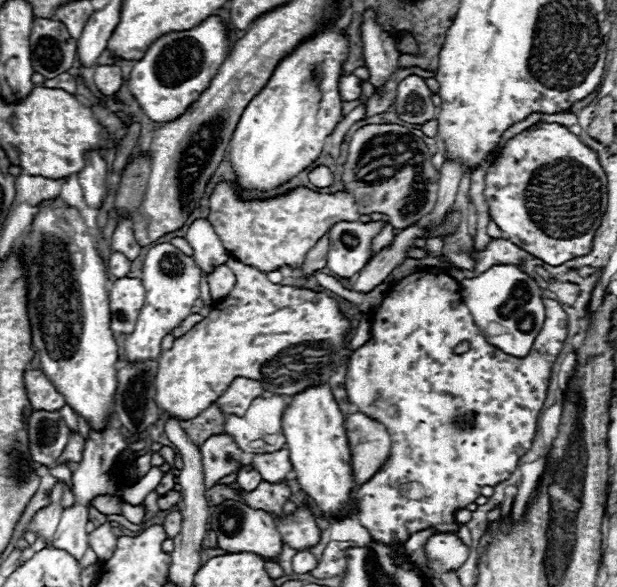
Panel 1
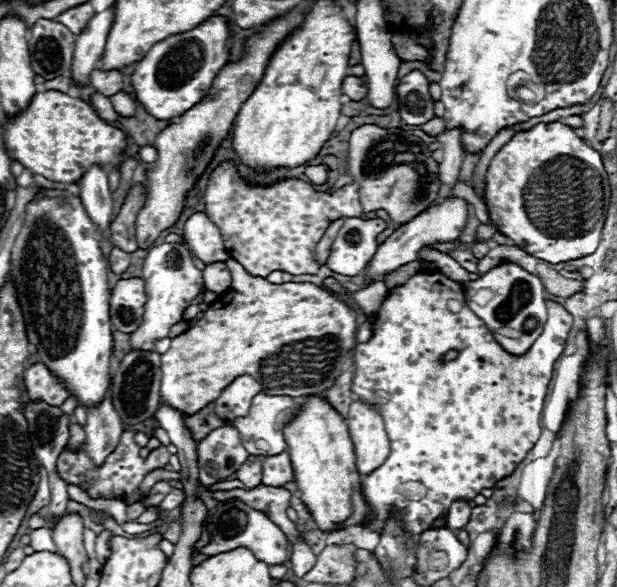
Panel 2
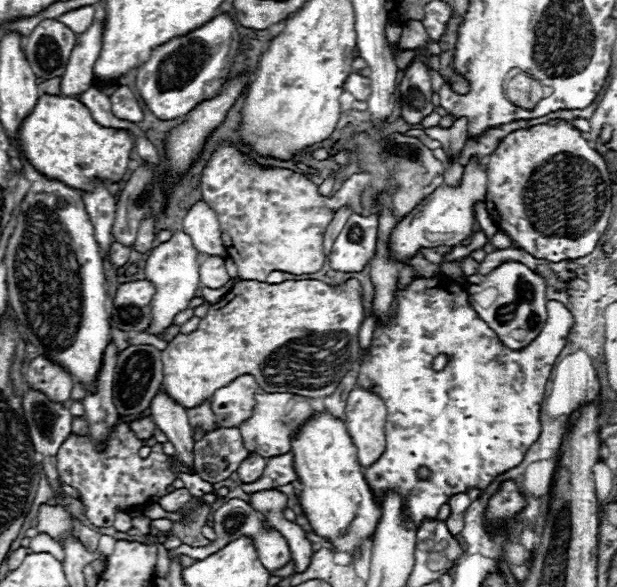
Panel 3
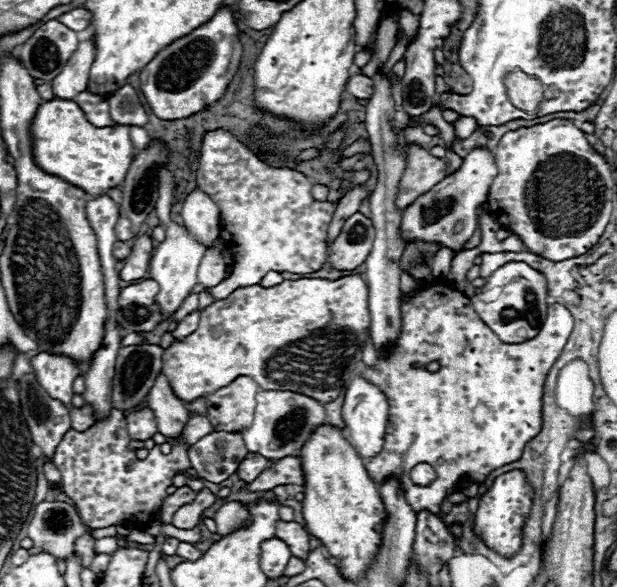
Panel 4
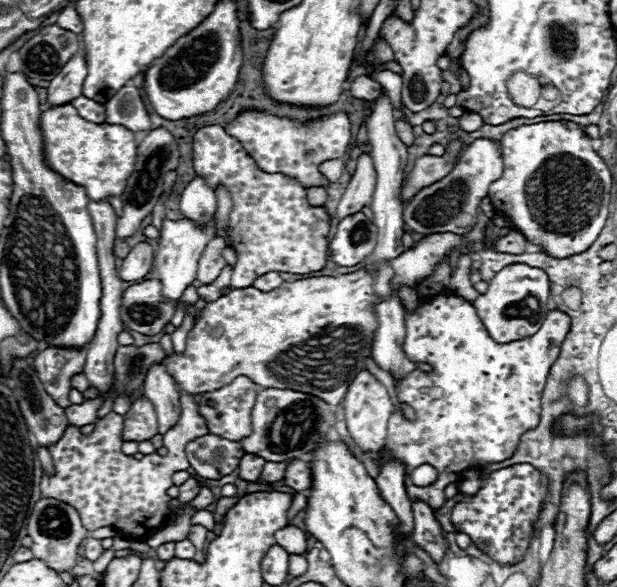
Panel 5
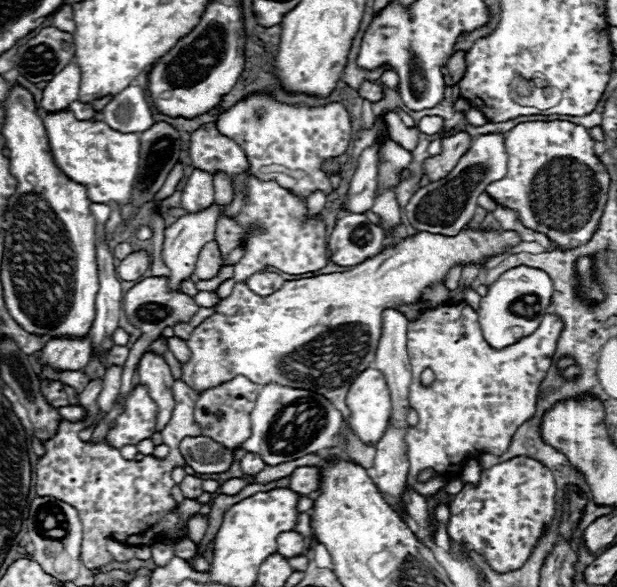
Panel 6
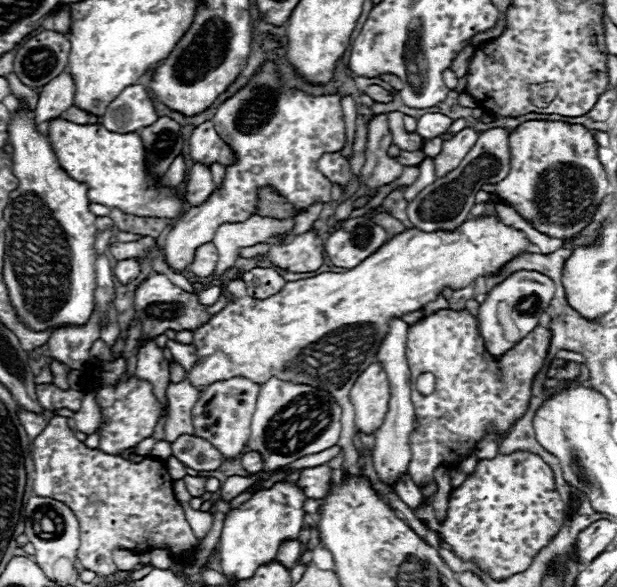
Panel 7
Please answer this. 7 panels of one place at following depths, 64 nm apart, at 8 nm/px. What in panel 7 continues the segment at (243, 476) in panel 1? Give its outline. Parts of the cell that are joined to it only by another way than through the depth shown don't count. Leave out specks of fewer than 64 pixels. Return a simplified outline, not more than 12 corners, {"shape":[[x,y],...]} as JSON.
{"shape":[[256,452],[242,454],[242,468],[250,474],[262,470],[262,458]]}

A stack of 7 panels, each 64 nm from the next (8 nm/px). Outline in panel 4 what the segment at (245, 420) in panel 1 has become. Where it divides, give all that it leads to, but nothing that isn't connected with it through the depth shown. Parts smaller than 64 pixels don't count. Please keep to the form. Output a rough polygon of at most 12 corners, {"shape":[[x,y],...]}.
{"shape":[[260,390],[248,452],[298,456],[326,424],[322,402],[298,392]]}

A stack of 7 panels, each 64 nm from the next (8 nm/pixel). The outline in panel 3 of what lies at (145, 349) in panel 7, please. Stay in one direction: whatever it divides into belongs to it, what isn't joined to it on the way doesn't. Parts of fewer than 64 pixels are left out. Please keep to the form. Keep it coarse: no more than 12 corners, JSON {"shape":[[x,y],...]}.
{"shape":[[164,388],[152,398],[150,414],[192,468],[192,426],[186,408]]}

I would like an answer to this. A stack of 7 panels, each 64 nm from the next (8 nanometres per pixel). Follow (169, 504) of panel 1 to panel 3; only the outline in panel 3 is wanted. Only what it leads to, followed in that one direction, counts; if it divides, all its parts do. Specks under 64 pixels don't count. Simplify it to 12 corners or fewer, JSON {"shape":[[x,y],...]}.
{"shape":[[186,488],[160,498],[166,512],[176,512],[192,500]]}

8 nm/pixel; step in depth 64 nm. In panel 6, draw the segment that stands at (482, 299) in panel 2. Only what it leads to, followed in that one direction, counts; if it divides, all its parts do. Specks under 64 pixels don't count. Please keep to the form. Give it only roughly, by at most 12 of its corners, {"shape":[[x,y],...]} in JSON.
{"shape":[[518,266],[480,300],[494,350],[532,334],[554,294],[550,276]]}

